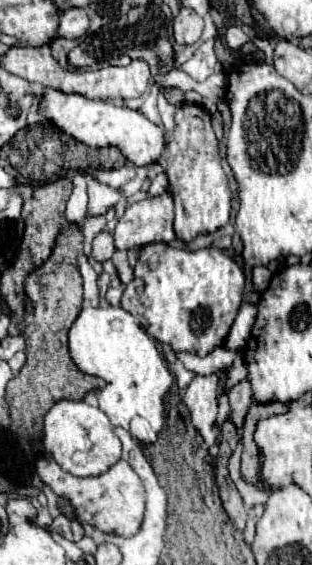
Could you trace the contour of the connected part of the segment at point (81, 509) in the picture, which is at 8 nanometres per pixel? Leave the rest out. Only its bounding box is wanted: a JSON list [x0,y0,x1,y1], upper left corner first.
[36,455,146,537]

